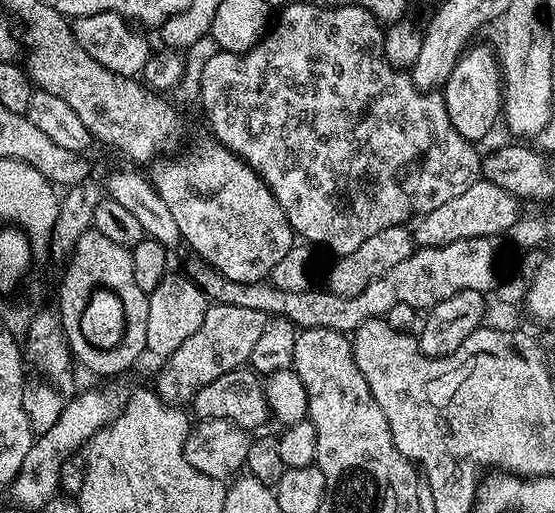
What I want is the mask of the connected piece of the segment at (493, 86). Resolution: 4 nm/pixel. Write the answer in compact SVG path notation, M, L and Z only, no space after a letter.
M471 45L459 57L456 68L452 68L452 76L448 76L446 85L440 93L448 108L448 120L452 120L452 128L460 132L469 142L481 143L481 138L490 134L494 125L499 125L500 115L504 110L504 86L500 81L500 62L486 46Z

